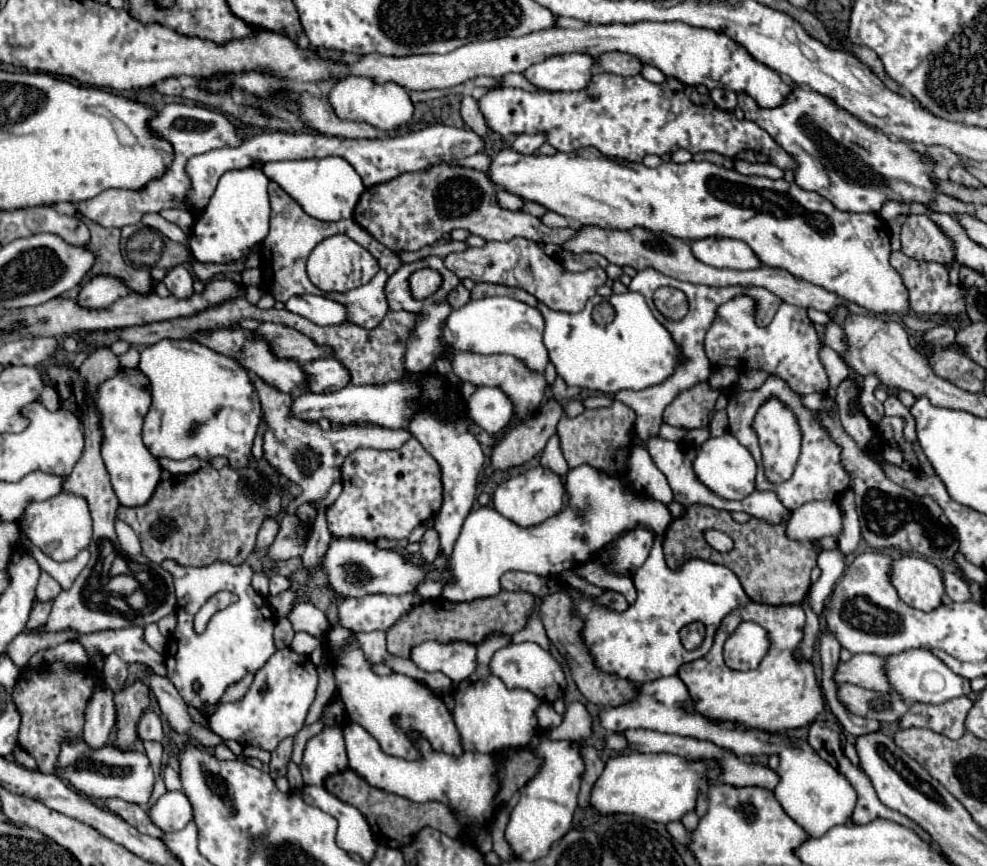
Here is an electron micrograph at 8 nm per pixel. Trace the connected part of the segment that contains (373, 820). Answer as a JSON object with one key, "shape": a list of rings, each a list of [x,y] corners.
{"shape":[[[344,770],[338,772],[334,776],[328,776],[324,782],[326,790],[330,794],[334,794],[336,798],[340,798],[342,802],[348,802],[350,806],[356,806],[364,818],[370,824],[370,830],[376,838],[378,844],[386,844],[390,848],[404,848],[410,844],[410,840],[426,826],[432,826],[444,834],[456,834],[454,838],[458,838],[458,826],[454,820],[454,814],[448,814],[448,806],[442,806],[440,802],[412,802],[408,798],[402,798],[398,794],[390,794],[384,790],[378,790],[374,786],[370,786],[364,778],[360,778],[354,770]]]}

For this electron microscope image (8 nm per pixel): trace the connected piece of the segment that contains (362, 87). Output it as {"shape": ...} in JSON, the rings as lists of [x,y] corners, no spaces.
{"shape":[[[344,76],[340,78],[334,88],[328,94],[328,102],[332,104],[334,112],[344,120],[356,120],[356,122],[368,122],[380,130],[392,130],[392,128],[404,128],[408,126],[414,106],[410,102],[408,90],[398,86],[396,82],[384,82],[378,84],[372,78],[366,76]]]}

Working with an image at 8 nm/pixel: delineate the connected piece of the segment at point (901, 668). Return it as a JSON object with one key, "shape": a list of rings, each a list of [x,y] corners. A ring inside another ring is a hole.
{"shape":[[[904,650],[900,654],[890,654],[884,658],[886,678],[890,684],[890,690],[898,694],[906,704],[914,702],[926,702],[926,704],[944,704],[958,696],[968,696],[970,682],[966,678],[960,678],[944,662],[940,662],[932,652],[928,650]]]}

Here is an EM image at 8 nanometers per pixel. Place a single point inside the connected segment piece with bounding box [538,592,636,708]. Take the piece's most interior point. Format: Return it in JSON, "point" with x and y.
{"point":[563,629]}

